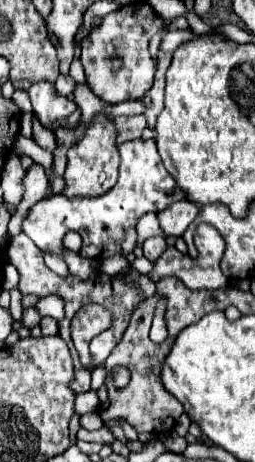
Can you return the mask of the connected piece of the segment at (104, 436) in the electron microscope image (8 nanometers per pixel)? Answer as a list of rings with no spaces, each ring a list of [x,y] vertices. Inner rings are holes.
[[[102,425],[98,431],[88,431],[88,429],[80,427],[80,431],[78,431],[78,439],[84,439],[84,441],[96,441],[96,443],[102,443],[102,445],[106,445],[106,443],[114,443],[114,441],[116,441],[116,437],[112,435],[112,431],[110,431],[106,425]]]

